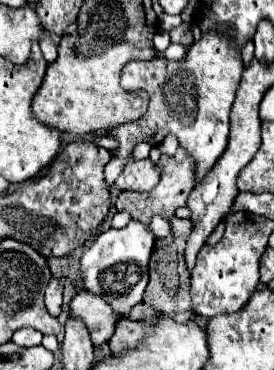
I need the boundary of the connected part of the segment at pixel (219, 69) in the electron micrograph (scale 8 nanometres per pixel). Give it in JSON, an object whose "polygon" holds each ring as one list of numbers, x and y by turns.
{"polygon":[[204,32,202,38,194,42,186,50,186,56,178,62,156,58,126,64,126,68,122,68,120,84,130,94,136,90,148,92,148,112,142,118,120,124,108,132,120,142,120,148,114,152,114,156,126,158,138,142,154,145,157,138,158,146,166,134,174,134,180,146,186,148,188,154,196,160,196,178,200,182,226,150,230,108,242,70,244,64,238,48,234,48,226,36,218,36,218,32]]}

